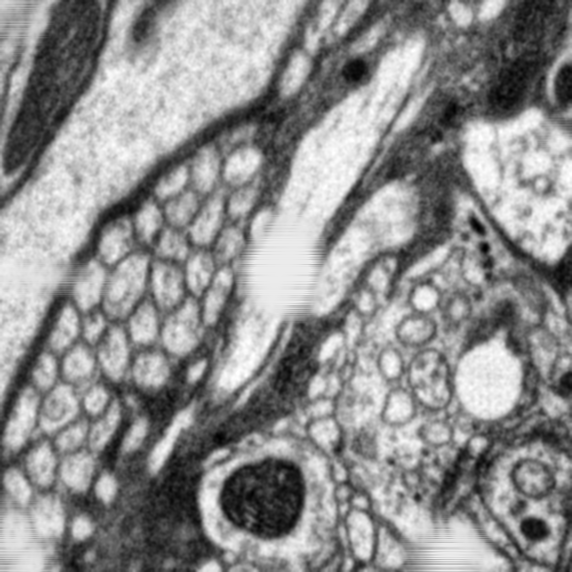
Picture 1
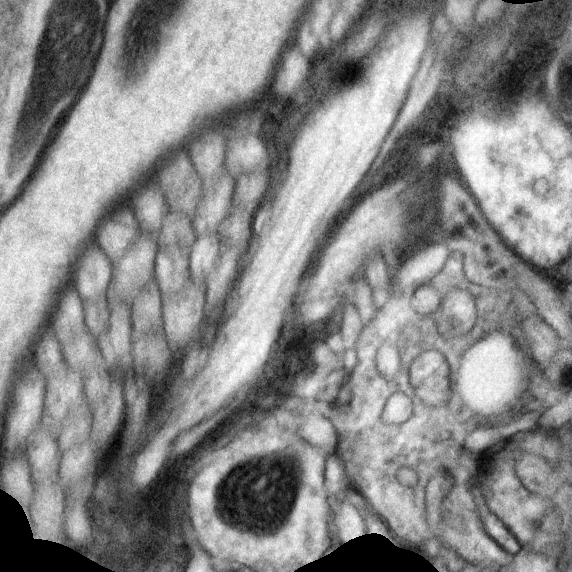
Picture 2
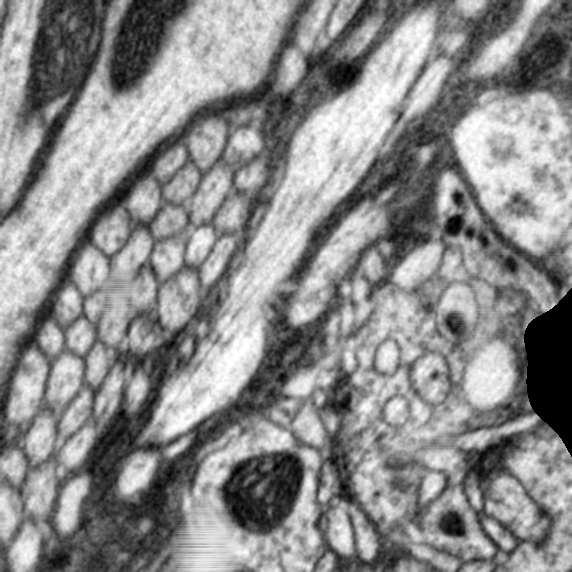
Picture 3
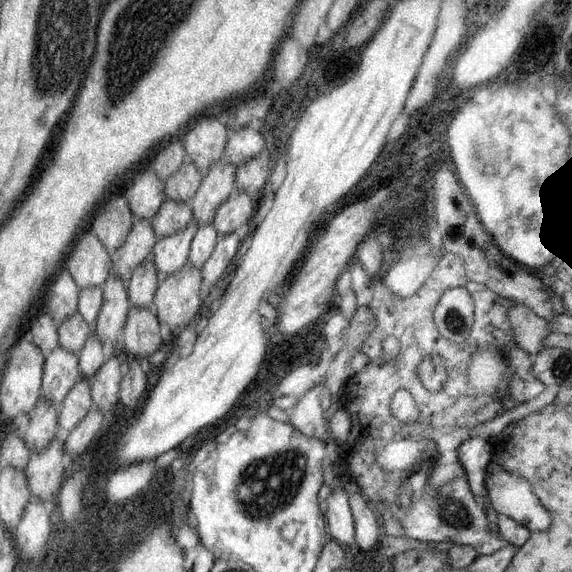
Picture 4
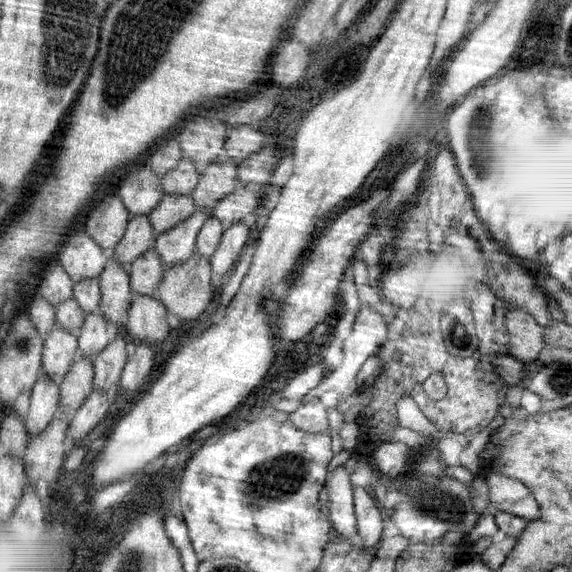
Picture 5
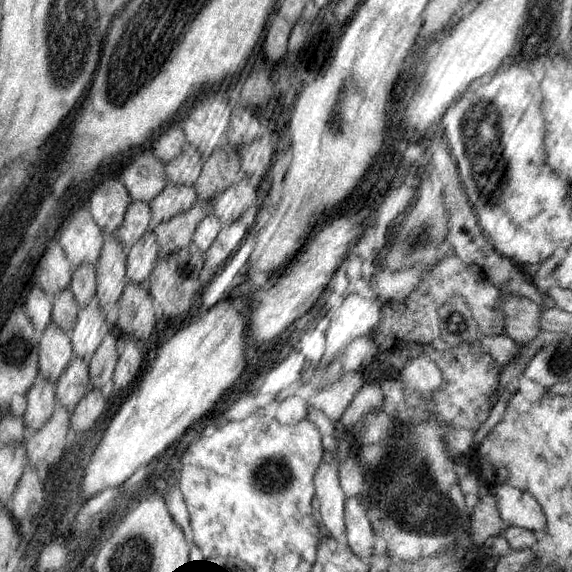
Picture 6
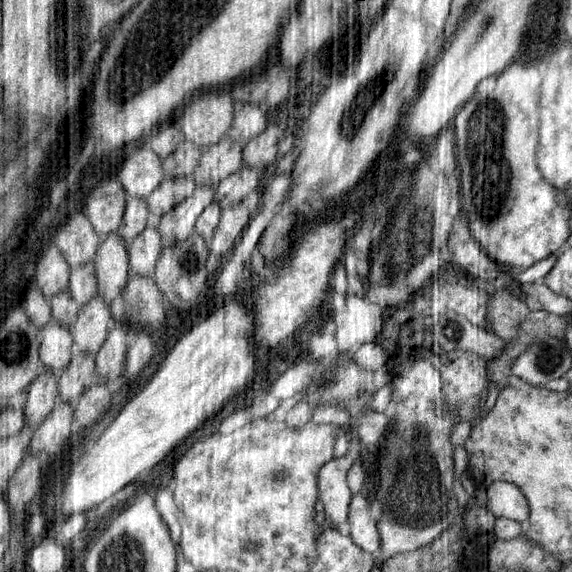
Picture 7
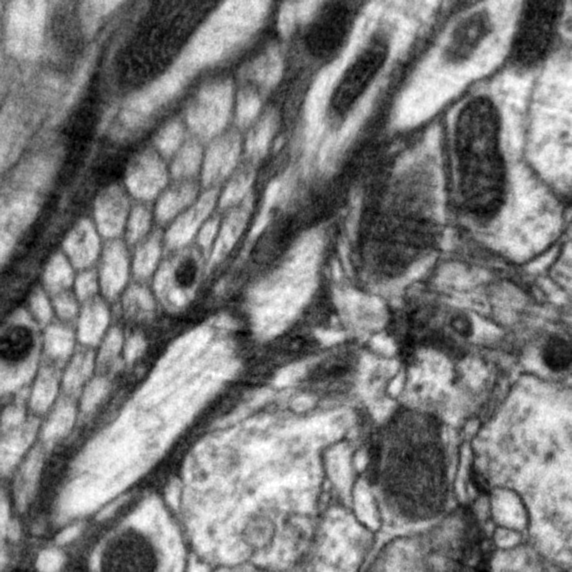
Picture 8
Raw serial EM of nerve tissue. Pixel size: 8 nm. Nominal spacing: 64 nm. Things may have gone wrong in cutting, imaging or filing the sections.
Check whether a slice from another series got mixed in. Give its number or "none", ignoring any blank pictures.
none

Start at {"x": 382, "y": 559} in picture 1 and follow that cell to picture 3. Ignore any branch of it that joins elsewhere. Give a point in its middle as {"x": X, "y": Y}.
{"x": 368, "y": 546}

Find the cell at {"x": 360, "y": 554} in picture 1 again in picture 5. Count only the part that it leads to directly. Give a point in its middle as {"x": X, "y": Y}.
{"x": 341, "y": 491}

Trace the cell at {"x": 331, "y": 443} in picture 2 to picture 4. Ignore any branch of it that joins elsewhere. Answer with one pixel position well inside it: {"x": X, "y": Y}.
{"x": 307, "y": 417}

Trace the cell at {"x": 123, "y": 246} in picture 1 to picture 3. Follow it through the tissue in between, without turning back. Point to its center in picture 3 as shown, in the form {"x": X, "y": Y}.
{"x": 112, "y": 231}

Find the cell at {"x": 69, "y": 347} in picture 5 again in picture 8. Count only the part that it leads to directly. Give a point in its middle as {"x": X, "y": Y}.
{"x": 60, "y": 337}

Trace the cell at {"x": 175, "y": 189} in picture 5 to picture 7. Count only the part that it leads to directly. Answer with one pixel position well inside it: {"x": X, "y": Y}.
{"x": 182, "y": 164}

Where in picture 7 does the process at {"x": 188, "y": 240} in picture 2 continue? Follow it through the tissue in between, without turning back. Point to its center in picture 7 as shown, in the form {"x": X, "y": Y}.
{"x": 172, "y": 192}

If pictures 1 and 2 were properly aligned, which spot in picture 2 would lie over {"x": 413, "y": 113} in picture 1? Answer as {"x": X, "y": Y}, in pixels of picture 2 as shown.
{"x": 412, "y": 116}

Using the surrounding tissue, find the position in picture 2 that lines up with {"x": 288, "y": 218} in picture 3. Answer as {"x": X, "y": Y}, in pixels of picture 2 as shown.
{"x": 290, "y": 219}

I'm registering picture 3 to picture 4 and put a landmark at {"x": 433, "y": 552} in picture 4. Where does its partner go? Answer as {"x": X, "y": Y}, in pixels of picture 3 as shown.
{"x": 425, "y": 560}

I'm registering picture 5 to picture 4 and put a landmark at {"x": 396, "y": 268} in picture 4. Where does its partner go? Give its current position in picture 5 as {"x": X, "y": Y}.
{"x": 399, "y": 269}

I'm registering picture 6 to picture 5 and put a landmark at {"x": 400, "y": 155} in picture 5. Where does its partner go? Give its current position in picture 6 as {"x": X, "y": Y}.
{"x": 394, "y": 159}

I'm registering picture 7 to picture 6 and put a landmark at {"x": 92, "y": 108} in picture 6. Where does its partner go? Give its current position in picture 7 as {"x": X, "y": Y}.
{"x": 91, "y": 111}

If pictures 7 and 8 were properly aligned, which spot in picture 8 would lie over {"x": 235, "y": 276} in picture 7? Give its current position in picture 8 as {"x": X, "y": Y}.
{"x": 229, "y": 286}

